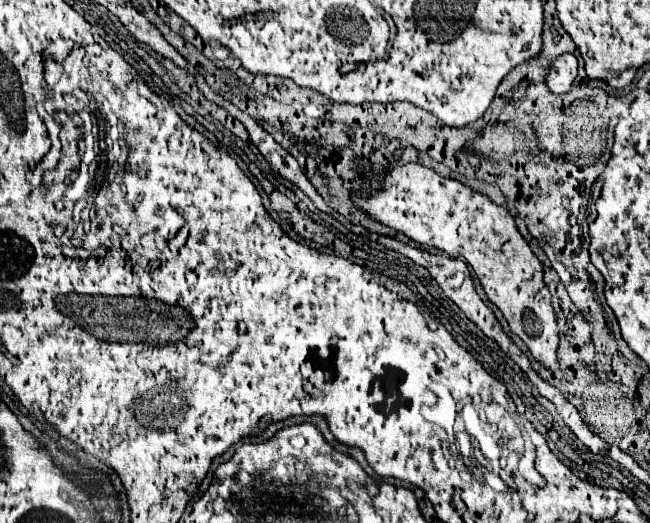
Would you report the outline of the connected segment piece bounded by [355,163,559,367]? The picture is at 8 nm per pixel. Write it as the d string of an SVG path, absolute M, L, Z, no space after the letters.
M417 163L385 169L381 187L371 187L371 197L359 197L355 201L371 217L413 241L437 247L449 257L463 257L481 281L489 301L499 307L511 331L527 343L533 357L547 367L557 361L557 321L551 295L545 287L543 267L517 231L507 209L491 203L489 197L461 181L441 177Z

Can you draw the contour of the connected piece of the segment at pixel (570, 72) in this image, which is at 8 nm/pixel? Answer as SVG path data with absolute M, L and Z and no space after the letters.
M563 53L551 67L547 83L553 93L567 93L577 77L577 57Z

